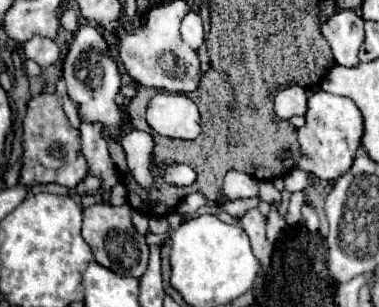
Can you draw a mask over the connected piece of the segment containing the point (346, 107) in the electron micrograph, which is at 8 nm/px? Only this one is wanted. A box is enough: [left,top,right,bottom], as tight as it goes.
[297,90,363,180]

